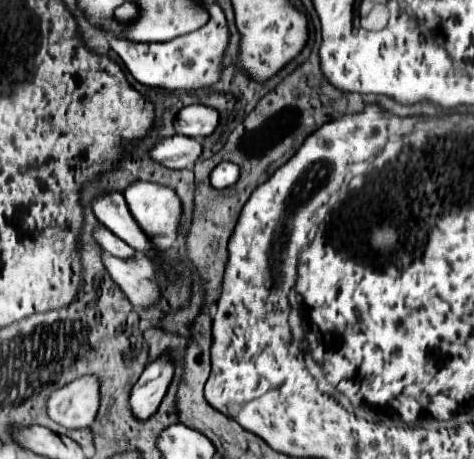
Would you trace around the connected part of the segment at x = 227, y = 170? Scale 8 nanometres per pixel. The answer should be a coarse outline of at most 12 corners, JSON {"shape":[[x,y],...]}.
{"shape":[[223,161],[211,173],[213,187],[229,187],[239,179],[239,167]]}

